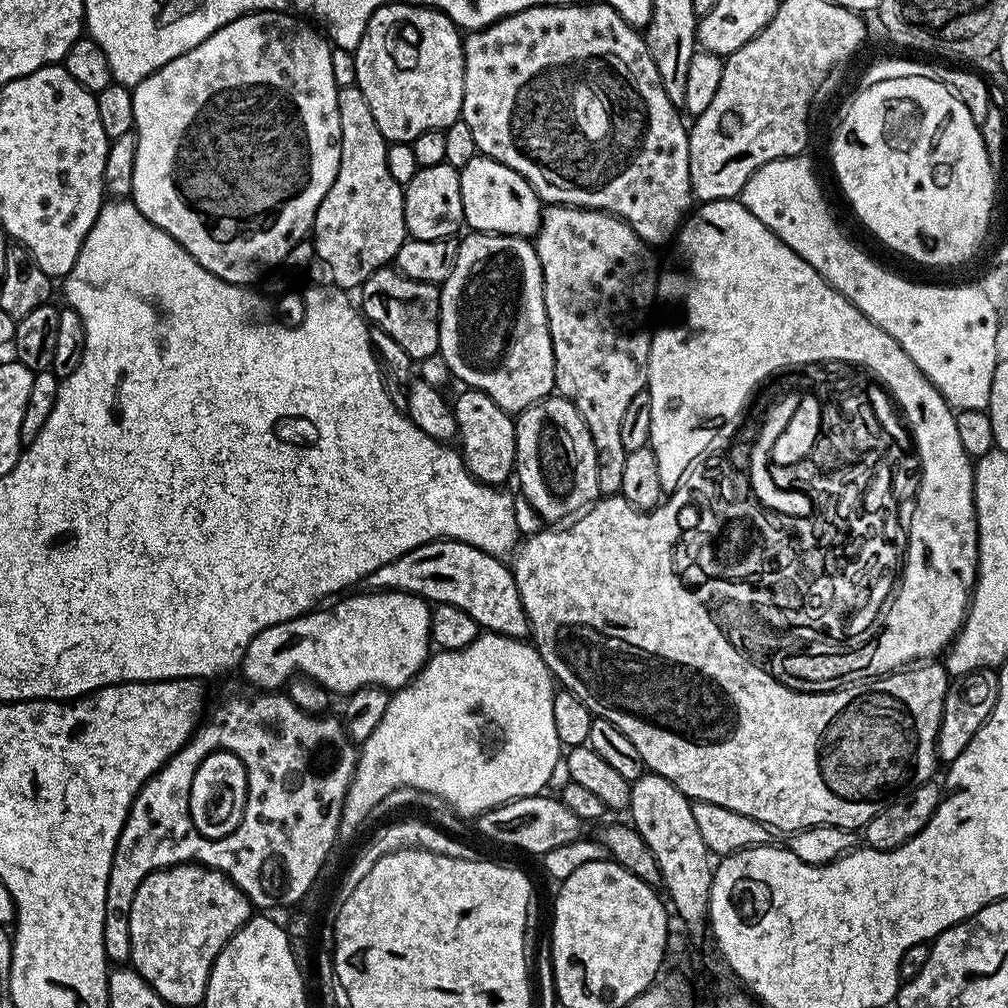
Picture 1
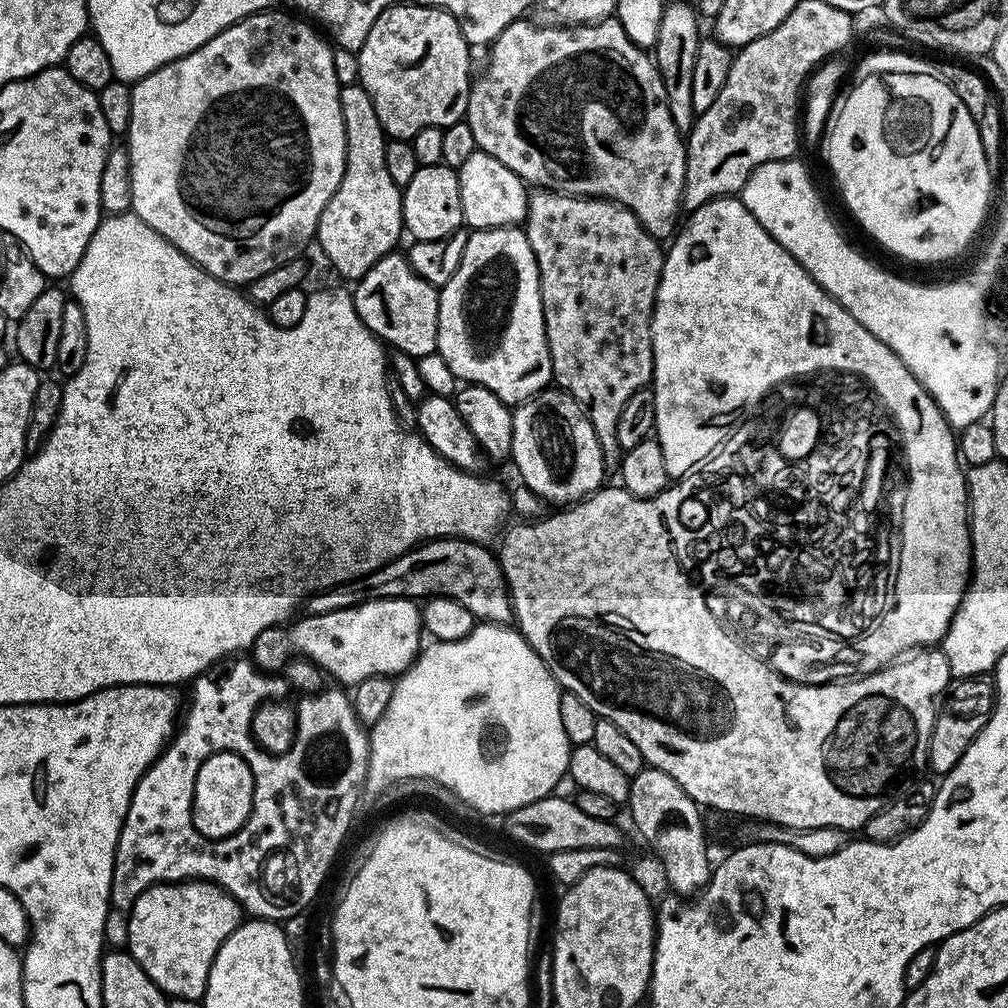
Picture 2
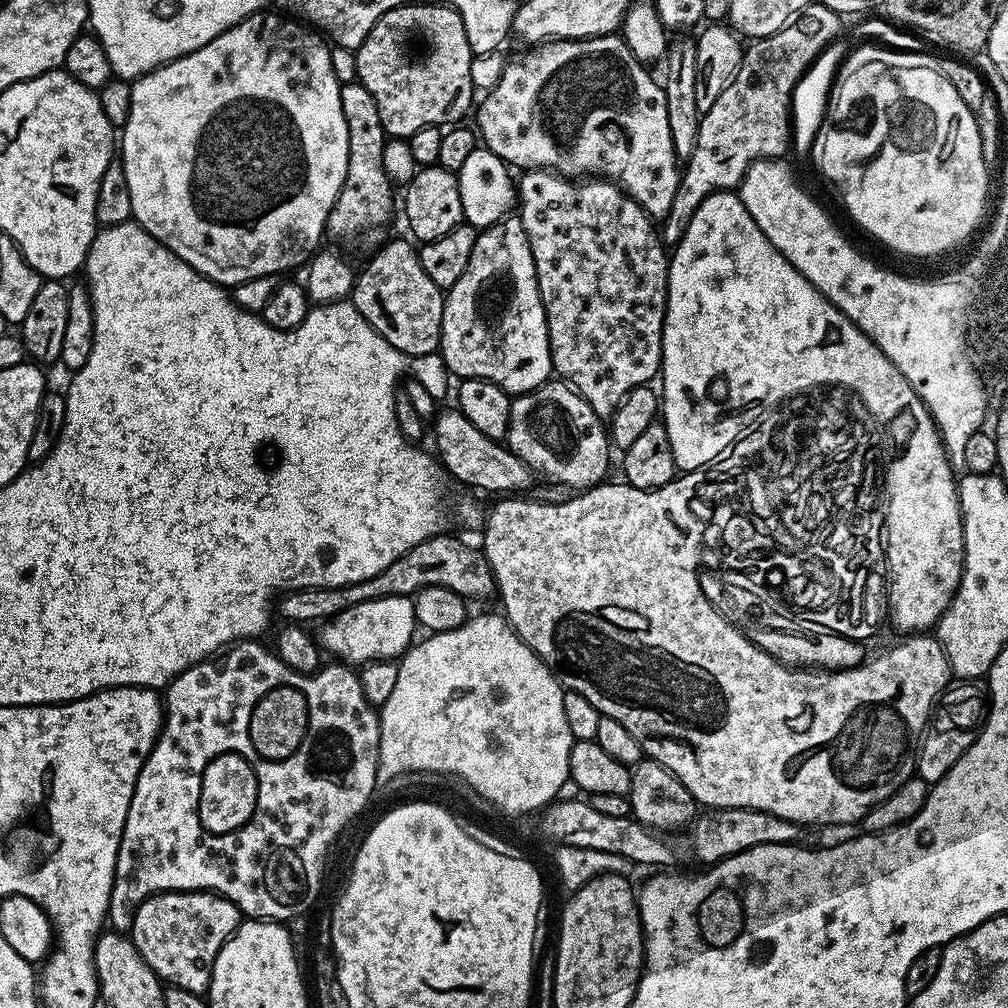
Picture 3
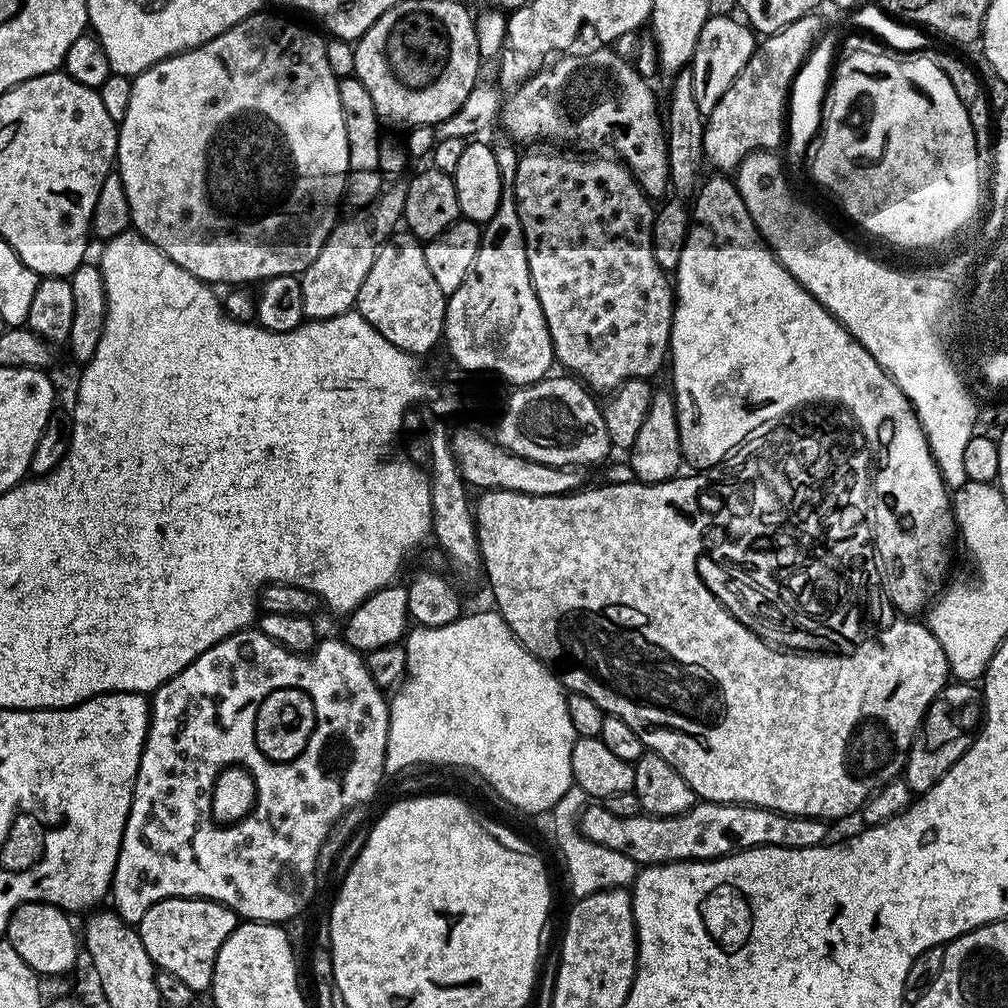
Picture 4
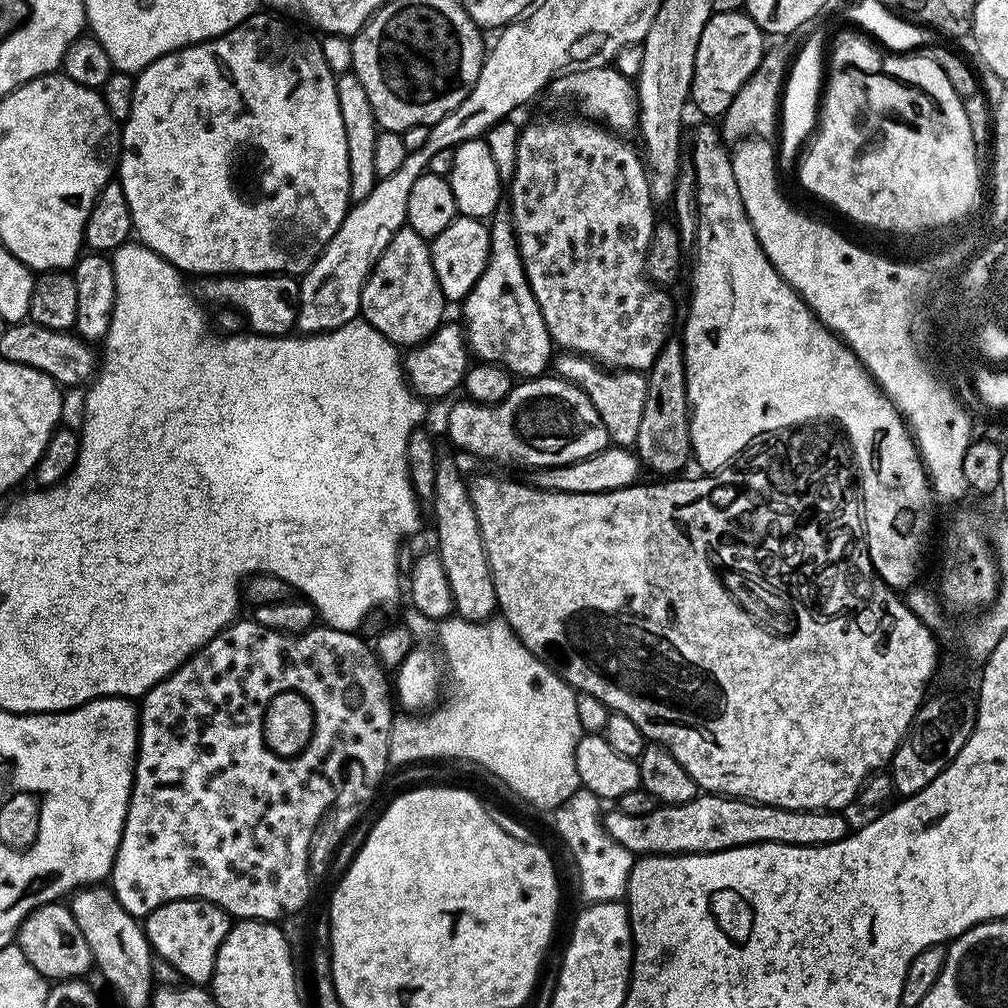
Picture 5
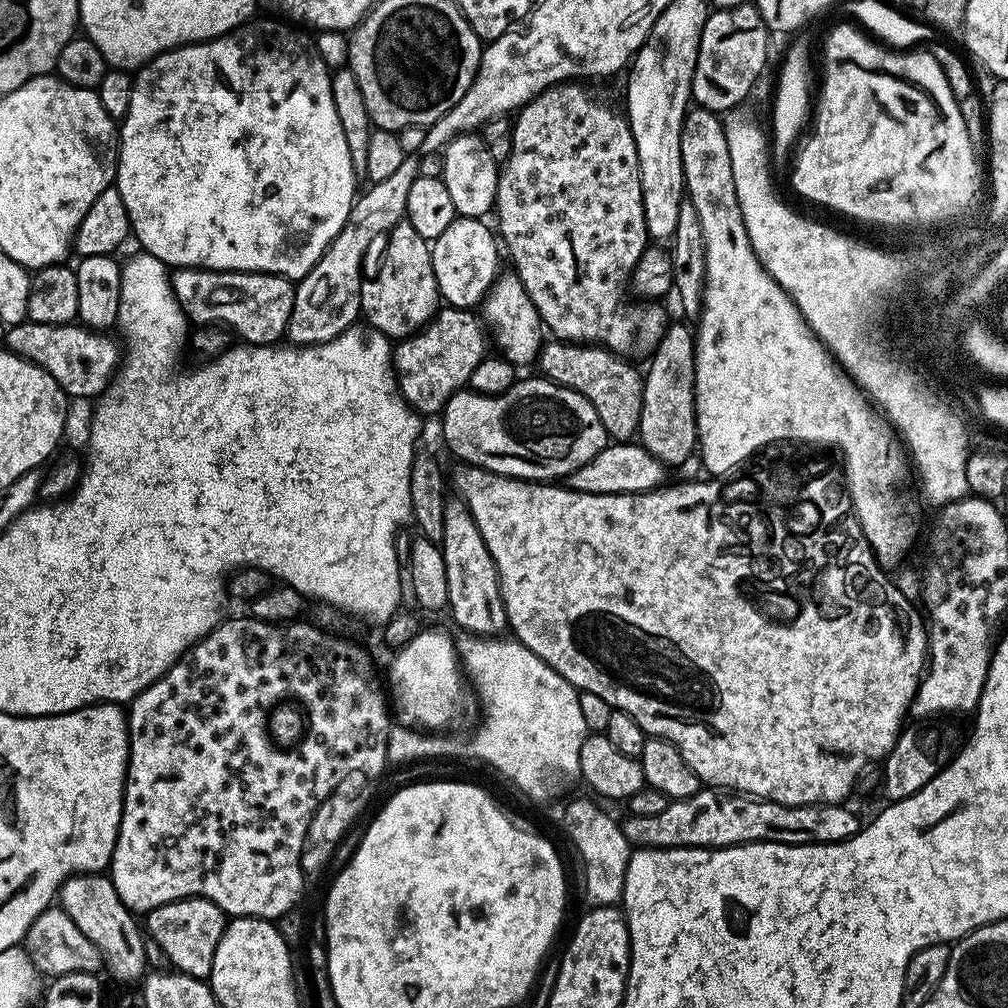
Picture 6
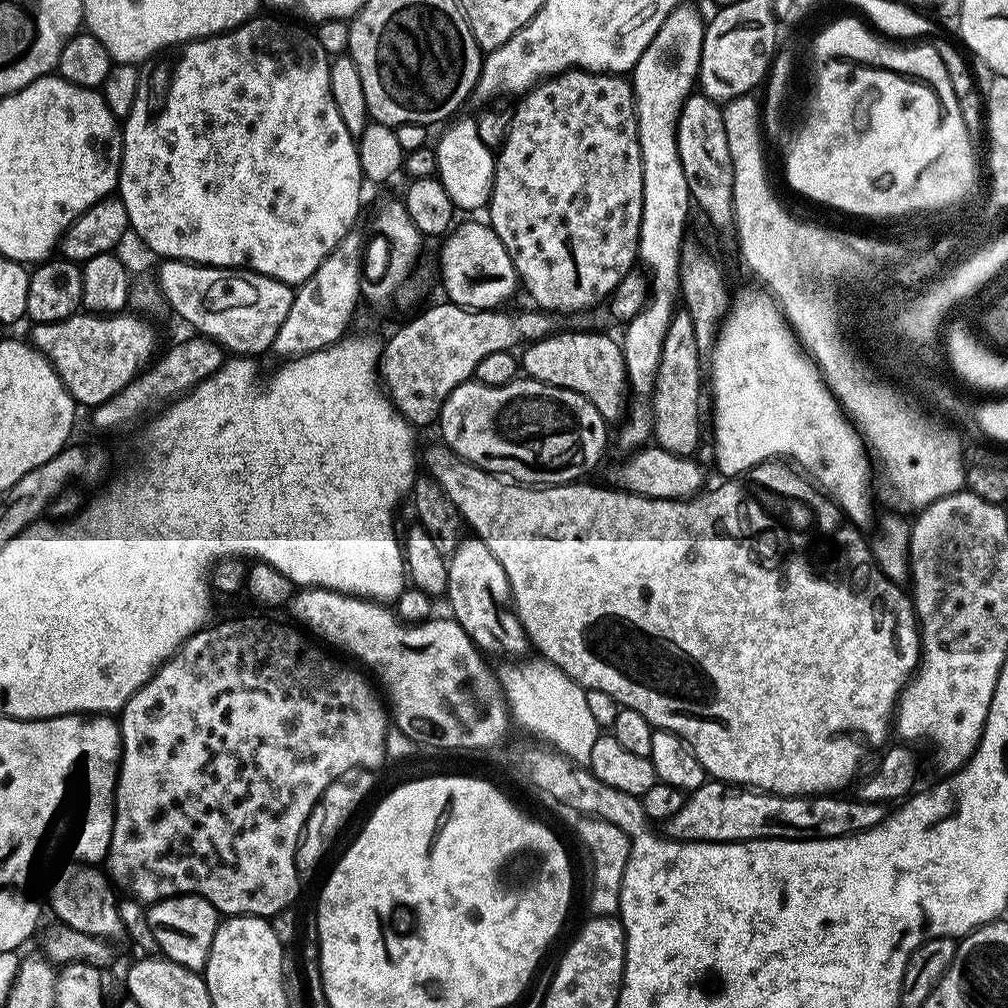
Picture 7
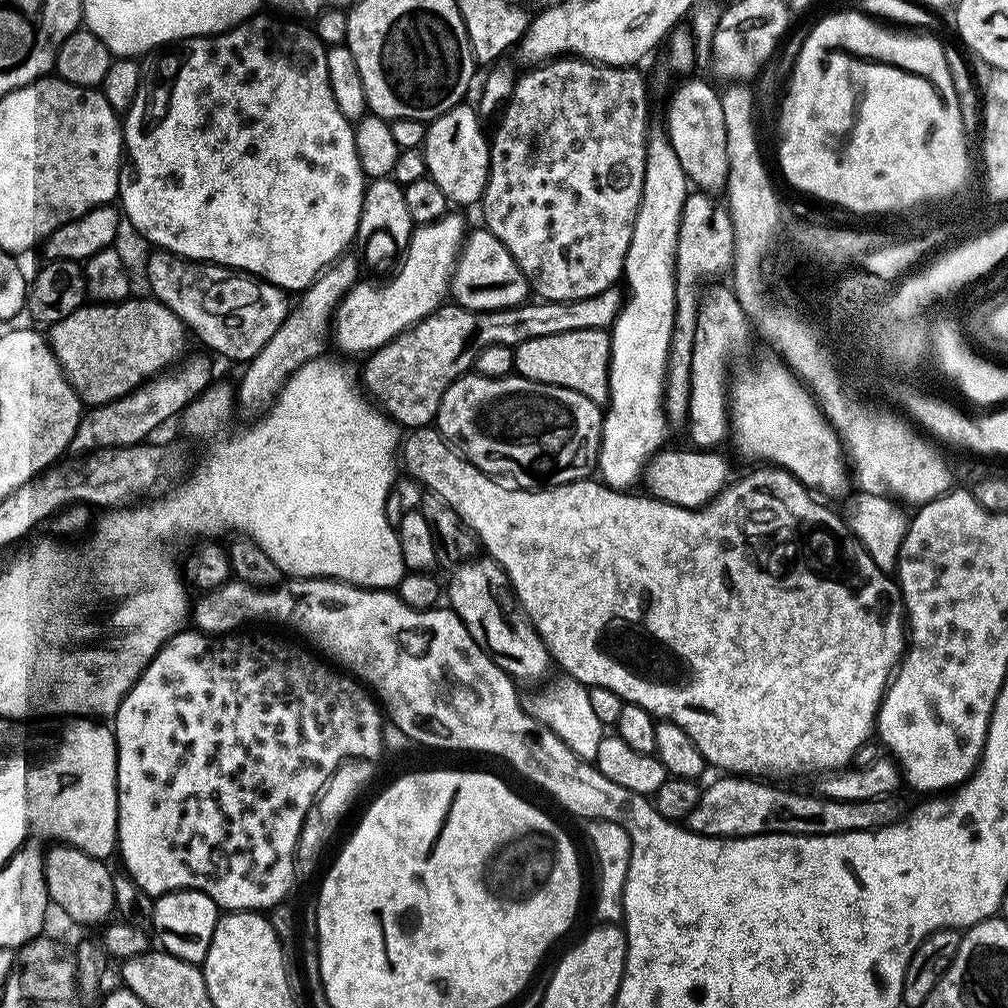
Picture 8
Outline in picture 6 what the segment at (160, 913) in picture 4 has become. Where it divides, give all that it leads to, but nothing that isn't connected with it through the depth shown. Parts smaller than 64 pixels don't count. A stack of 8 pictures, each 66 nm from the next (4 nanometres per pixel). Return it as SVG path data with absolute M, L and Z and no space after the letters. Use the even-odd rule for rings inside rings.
M199 898L175 900L147 913L146 920L146 932L151 943L153 940L156 943L153 945L166 954L175 971L185 972L195 980L207 981L211 977L214 950L222 938L226 923L226 913L220 907Z

